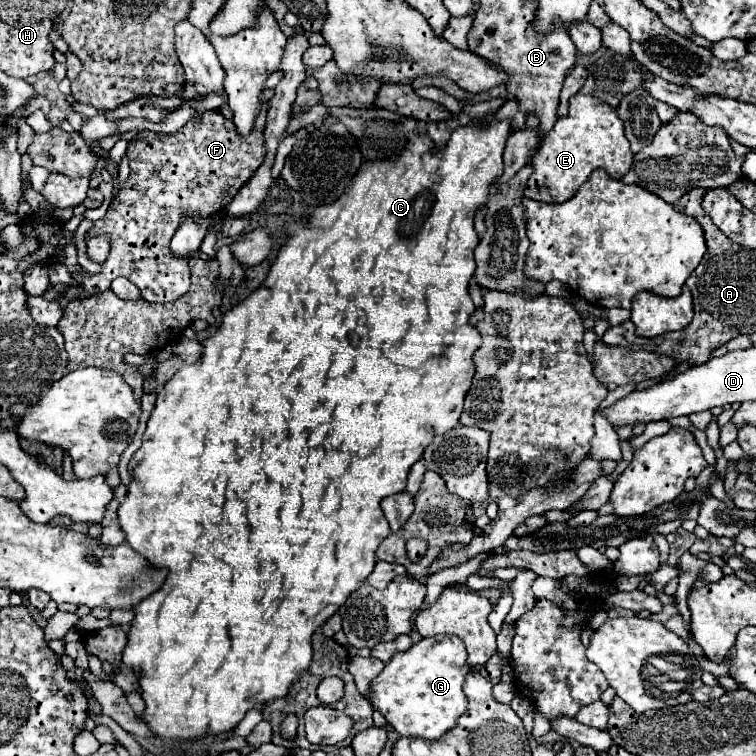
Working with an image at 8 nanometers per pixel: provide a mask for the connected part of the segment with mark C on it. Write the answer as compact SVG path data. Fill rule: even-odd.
M490 116L490 117L486 117L486 118L484 118L484 120L480 120L480 121L487 121L487 127L485 127L485 128L482 128L482 129L480 129L480 128L478 128L478 126L476 126L476 125L475 125L475 124L476 124L476 123L478 123L478 122L477 122L477 121L476 121L476 122L470 122L470 123L469 123L469 124L468 124L468 126L460 126L460 128L458 128L458 130L454 130L454 132L452 132L452 138L450 138L450 140L448 140L448 144L446 144L446 148L444 148L444 150L442 150L442 152L436 152L436 154L432 154L432 152L430 152L430 150L432 150L432 140L430 140L430 138L428 138L428 136L426 136L426 134L410 134L410 144L408 144L408 146L406 146L406 150L404 150L404 152L402 152L402 156L400 156L400 158L398 158L398 160L382 160L382 162L368 162L368 164L366 164L366 166L364 166L364 168L360 168L360 170L358 170L358 174L356 174L356 176L354 176L354 182L352 182L352 184L350 184L350 186L348 186L348 190L344 190L344 194L342 194L342 196L340 196L340 198L338 198L338 200L336 200L336 202L332 202L332 204L324 204L324 206L318 206L318 208L316 208L316 210L314 210L314 212L312 212L312 214L310 214L310 218L308 218L308 222L304 222L304 224L294 224L294 226L290 226L290 230L294 230L294 232L292 232L292 236L290 236L290 240L288 240L288 242L286 242L286 244L284 244L284 246L282 246L282 248L280 248L280 252L278 252L278 256L276 256L276 260L274 260L274 264L272 264L272 268L270 268L270 274L268 274L268 278L266 278L266 282L264 282L264 284L262 284L262 286L260 286L260 288L258 288L258 290L254 290L254 292L252 292L252 294L250 294L250 296L248 296L248 298L246 298L246 300L242 300L242 302L240 302L240 304L236 304L236 306L234 306L234 308L232 308L232 310L228 310L228 312L226 312L226 314L224 314L224 318L222 318L222 324L220 324L220 328L218 328L218 332L216 332L216 334L214 334L214 336L210 336L210 338L206 338L206 340L204 340L204 350L202 350L202 356L200 356L200 360L198 360L198 362L196 362L196 364L192 364L192 366L182 366L182 370L178 370L178 372L176 372L176 374L174 374L174 376L172 376L172 378L170 378L170 380L168 380L168 382L166 382L166 384L164 384L164 388L162 388L162 390L160 390L160 392L158 392L158 398L156 398L156 406L154 406L154 410L152 410L152 414L150 414L150 418L148 418L148 426L146 426L146 432L144 432L144 436L142 436L142 446L140 446L140 448L138 448L138 452L136 452L136 454L134 454L134 458L132 458L132 460L130 460L130 464L128 464L128 468L130 468L130 472L132 472L132 478L134 478L134 480L132 480L132 482L130 482L130 486L128 486L128 494L126 494L126 500L124 500L124 502L122 502L122 504L120 504L120 508L118 508L118 522L120 522L120 526L122 526L122 532L124 532L124 534L126 534L126 542L128 542L128 544L130 544L130 546L132 546L132 548L134 548L134 550L136 550L136 552L138 552L138 554L142 554L142 556L144 556L144 558L146 558L146 562L148 562L148 564L150 564L150 566L152 566L152 568L158 568L158 570L160 570L160 568L162 568L162 570L166 570L166 572L168 572L168 576L166 576L166 580L164 580L164 586L162 586L162 588L160 588L160 590L156 590L156 592L154 592L154 594L150 594L150 596L148 596L148 598L144 598L144 600L142 600L142 602L140 602L140 604L136 604L136 606L134 606L134 608L132 608L132 610L134 610L134 620L132 620L132 622L130 622L130 630L128 630L128 644L126 644L126 648L124 648L124 654L122 654L122 662L124 662L124 664L126 664L126 666L128 666L128 668L132 668L132 670L134 670L134 676L136 676L136 678L138 678L138 682L140 682L140 692L142 692L142 698L144 698L144 702L146 702L146 708L144 708L144 712L142 712L142 720L144 720L144 722L146 722L146 724L148 724L148 728L150 728L150 730L152 730L152 732L154 732L154 736L158 736L158 738L162 738L162 740L164 740L164 742L166 742L166 744L170 744L170 746L178 746L178 744L182 744L182 742L194 742L194 740L200 740L200 738L204 738L204 736L218 736L218 734L224 734L224 732L230 732L230 730L232 730L232 728L236 728L236 726L238 726L238 722L242 722L242 718L244 718L244 716L246 716L246 712L248 712L248 710L252 710L252 708L254 708L254 706L256 706L256 704L266 704L266 702L270 702L270 700L278 700L278 698L284 698L284 696L286 696L286 692L288 692L288 688L290 688L290 686L292 686L292 684L294 684L294 682L296 682L296 680L298 680L298 678L300 678L300 674L304 674L304 672L306 672L306 670L308 670L308 668L310 668L310 662L312 662L312 634L314 634L314 630L316 630L316 628L320 628L320 626L322 626L322 624L324 624L324 622L326 622L326 620L328 620L328 618L330 618L330 616L334 616L334 614L336 614L336 612L338 612L338 608L340 608L340 606L338 606L338 604L344 604L344 602L346 602L346 600L348 600L348 596L350 596L350 594L352 594L352 592L354 592L354 590L356 590L356 588L358 588L358 586L360 586L360 584L362 584L362 582L364 582L364 580L366 580L366 578L368 578L368 576L370 576L370 572L372 572L372 570L374 570L374 564L376 564L376 556L374 556L374 552L376 552L376 548L378 548L378 546L380 546L380 542L382 542L382 540L384 540L384 538L386 538L386 536L388 536L388 534L390 534L390 528L388 528L388 522L386 522L386 518L384 518L384 512L382 512L382 508L380 508L380 500L382 500L382 498L386 498L386 496L390 496L390 494L398 494L398 492L402 492L402 490L404 490L404 488L406 488L406 478L408 478L408 470L410 470L410 466L412 466L412 464L414 464L414 462L418 462L418 460L420 460L420 456L422 456L422 452L424 452L424 448L426 448L426 446L428 446L428 444L430 444L430 442L432 442L432 440L434 440L434 436L438 436L438 434L446 434L446 432L448 432L448 430L452 430L452 428L454 428L454 426L456 426L456 424L458 424L458 420L460 420L460 414L462 414L462 406L464 406L464 396L466 396L466 392L468 392L468 388L470 388L470 380L472 380L472 376L474 376L474 364L472 364L472 354L474 354L474 352L476 352L476 350L478 350L478 346L480 346L480 334L478 334L478 330L476 330L476 328L474 328L474 326L472 326L472 324L470 324L470 322L468 322L468 316L470 316L470 314L472 314L472 312L474 312L474 304L472 304L472 300L470 300L470 296L468 296L468 282L470 282L470 278L472 278L472 274L474 274L474 268L476 268L476 264L474 264L474 256L472 256L472 250L474 250L474 248L476 248L476 246L478 246L478 242L480 242L480 240L478 240L478 234L476 234L476 230L474 230L474 214L476 214L476 210L478 210L478 208L480 208L480 206L484 206L484 204L486 204L486 196L488 196L488 186L490 186L490 184L492 184L492 182L494 182L494 178L496 178L496 176L500 176L500 174L502 174L502 152L504 152L504 144L506 144L506 138L508 138L508 136L510 136L510 122L508 122L508 120L502 120L502 122L498 122L498 120L496 120L496 119L495 119L495 118L494 118L494 117L493 117L493 116ZM434 174L438 174L438 176L440 176L440 180L438 180L438 182L434 182L434 180L432 180L432 176L434 176Z

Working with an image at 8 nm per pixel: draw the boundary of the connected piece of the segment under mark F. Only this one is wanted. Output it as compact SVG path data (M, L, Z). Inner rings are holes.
M268 104L262 106L262 112L256 120L254 130L242 138L236 134L236 128L230 120L226 120L222 114L204 112L198 118L190 120L184 128L180 128L176 134L160 134L160 132L140 132L134 140L130 140L126 156L130 160L130 178L126 180L124 190L112 200L108 212L104 218L96 220L88 234L110 234L110 254L106 262L100 264L100 272L92 274L86 270L78 270L72 274L72 278L78 282L76 286L66 286L62 292L62 298L66 302L70 300L82 300L82 294L104 294L110 290L110 282L118 276L124 276L138 284L138 288L144 292L146 302L174 302L180 296L184 296L190 288L190 268L188 262L182 258L178 260L170 252L170 238L178 230L182 218L208 218L218 214L222 208L230 204L230 200L236 196L236 192L248 182L248 178L258 170L264 158L264 122L266 122L266 110Z

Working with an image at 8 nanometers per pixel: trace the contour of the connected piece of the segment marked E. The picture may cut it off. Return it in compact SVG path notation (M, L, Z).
M576 94L574 98L570 98L570 112L566 118L558 118L552 132L544 138L538 156L534 156L534 174L528 178L524 196L532 198L532 200L540 200L540 202L564 202L568 200L590 176L592 170L596 168L604 168L612 178L620 180L632 166L634 154L630 150L630 142L626 142L624 136L624 124L618 118L616 110L610 108L606 102L594 98L594 96L582 96Z

